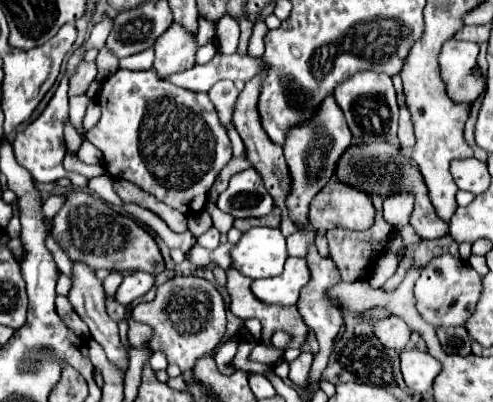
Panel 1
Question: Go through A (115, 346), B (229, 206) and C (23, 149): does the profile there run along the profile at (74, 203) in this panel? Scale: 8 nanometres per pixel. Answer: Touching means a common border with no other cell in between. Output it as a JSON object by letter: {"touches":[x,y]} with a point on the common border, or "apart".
{"A":{"touches":[85,263]},"B":"apart","C":{"touches":[80,188]}}

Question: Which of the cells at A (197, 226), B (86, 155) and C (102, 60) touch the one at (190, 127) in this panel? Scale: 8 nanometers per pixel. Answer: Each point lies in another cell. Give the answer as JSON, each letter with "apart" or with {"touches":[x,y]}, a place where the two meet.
{"A":{"touches":[195,213]},"B":{"touches":[98,148]},"C":{"touches":[109,76]}}

